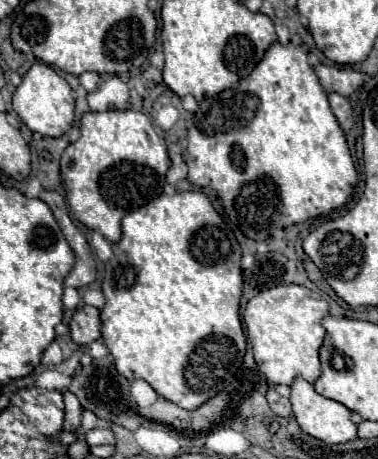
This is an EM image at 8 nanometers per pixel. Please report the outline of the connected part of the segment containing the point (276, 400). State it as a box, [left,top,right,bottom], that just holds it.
[267,389,293,417]

